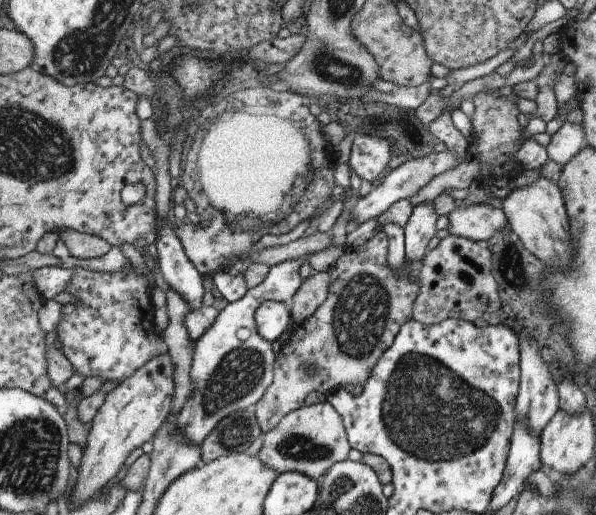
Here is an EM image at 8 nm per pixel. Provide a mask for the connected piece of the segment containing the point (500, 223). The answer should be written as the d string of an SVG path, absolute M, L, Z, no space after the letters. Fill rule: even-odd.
M459 202L456 209L449 215L451 221L451 228L448 229L450 235L469 238L470 240L481 241L487 243L497 232L503 231L508 224L508 219L504 214L502 208L492 208L482 205L471 205L468 209L459 209Z

